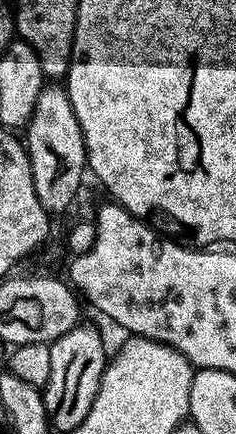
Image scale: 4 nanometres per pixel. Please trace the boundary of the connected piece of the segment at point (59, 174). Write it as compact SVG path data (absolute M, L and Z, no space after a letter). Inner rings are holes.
M44 86L33 117L25 128L25 146L31 162L31 187L37 189L37 201L48 216L65 214L79 195L83 171L85 175L88 165L85 137L81 133L77 113L73 113L73 105L62 86Z

